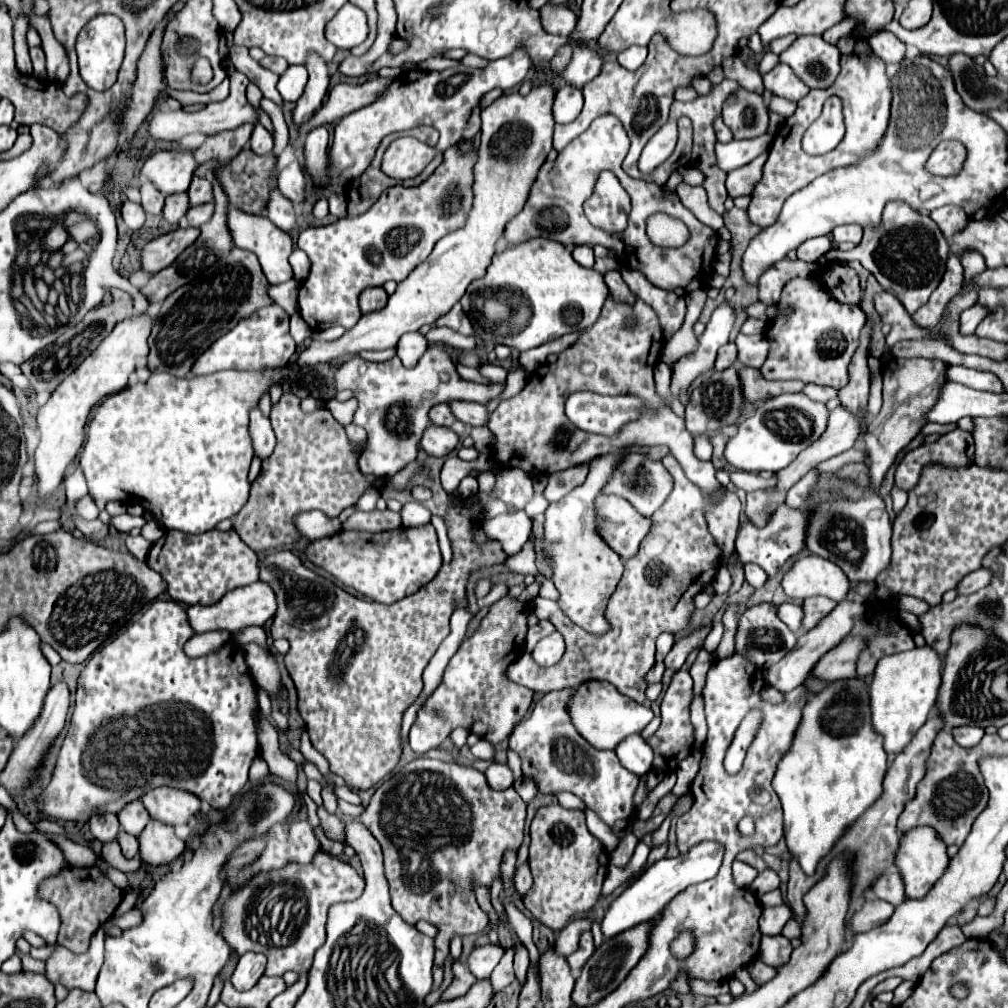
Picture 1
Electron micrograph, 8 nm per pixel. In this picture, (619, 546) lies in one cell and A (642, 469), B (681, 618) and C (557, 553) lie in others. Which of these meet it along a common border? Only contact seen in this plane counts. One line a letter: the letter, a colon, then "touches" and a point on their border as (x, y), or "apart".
A: touches (635, 508)
B: touches (643, 539)
C: touches (600, 531)

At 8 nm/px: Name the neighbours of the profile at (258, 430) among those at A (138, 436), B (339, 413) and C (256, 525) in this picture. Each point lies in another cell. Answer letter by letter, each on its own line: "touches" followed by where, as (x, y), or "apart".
A: touches (248, 429)
B: apart
C: touches (275, 438)

